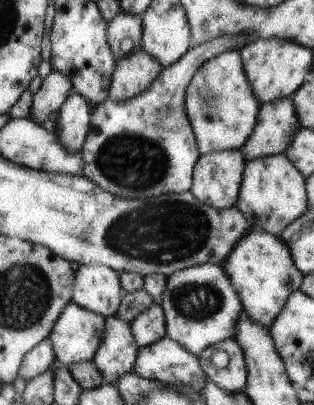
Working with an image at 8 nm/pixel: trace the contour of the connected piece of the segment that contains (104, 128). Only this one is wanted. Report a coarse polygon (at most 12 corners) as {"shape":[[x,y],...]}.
{"shape":[[189,47],[143,92],[91,108],[81,175],[124,199],[189,191],[200,154],[184,109]]}

